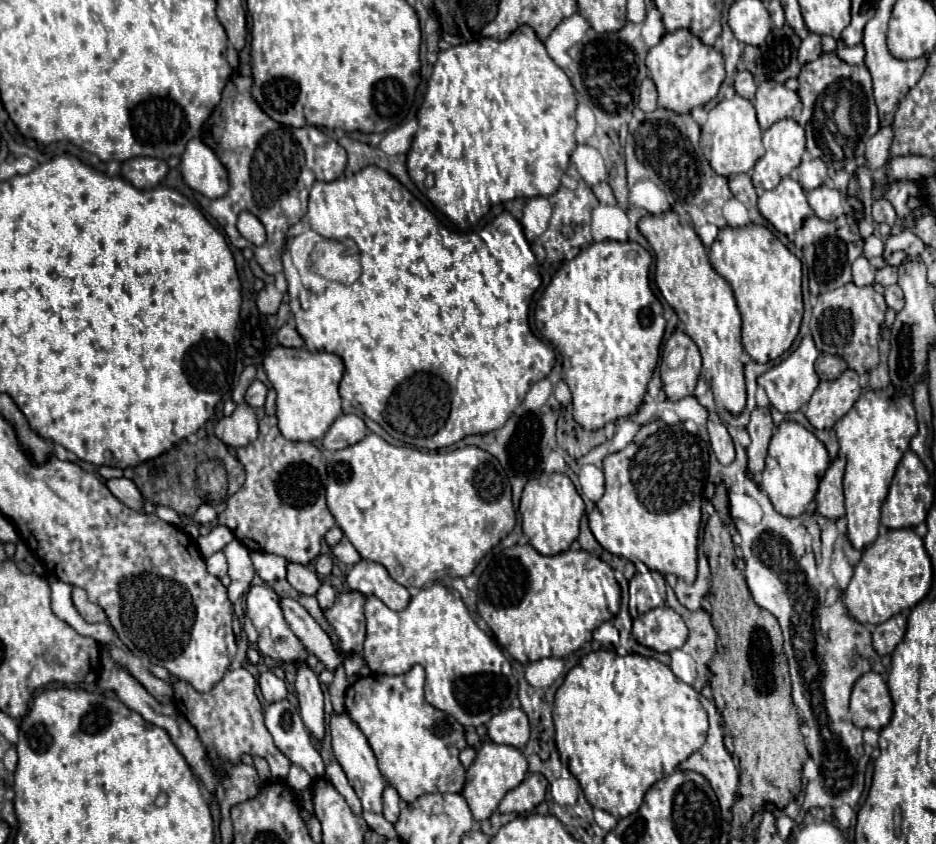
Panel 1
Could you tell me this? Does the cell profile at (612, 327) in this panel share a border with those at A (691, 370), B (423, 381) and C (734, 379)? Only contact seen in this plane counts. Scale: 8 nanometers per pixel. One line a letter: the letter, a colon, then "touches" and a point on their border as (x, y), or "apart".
A: touches (660, 355)
B: touches (550, 345)
C: touches (651, 271)

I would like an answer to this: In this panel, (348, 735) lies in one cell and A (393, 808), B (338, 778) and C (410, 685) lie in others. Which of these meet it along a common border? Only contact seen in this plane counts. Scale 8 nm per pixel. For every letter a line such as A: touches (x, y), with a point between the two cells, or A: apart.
A: touches (382, 799)
B: touches (348, 782)
C: touches (368, 745)

